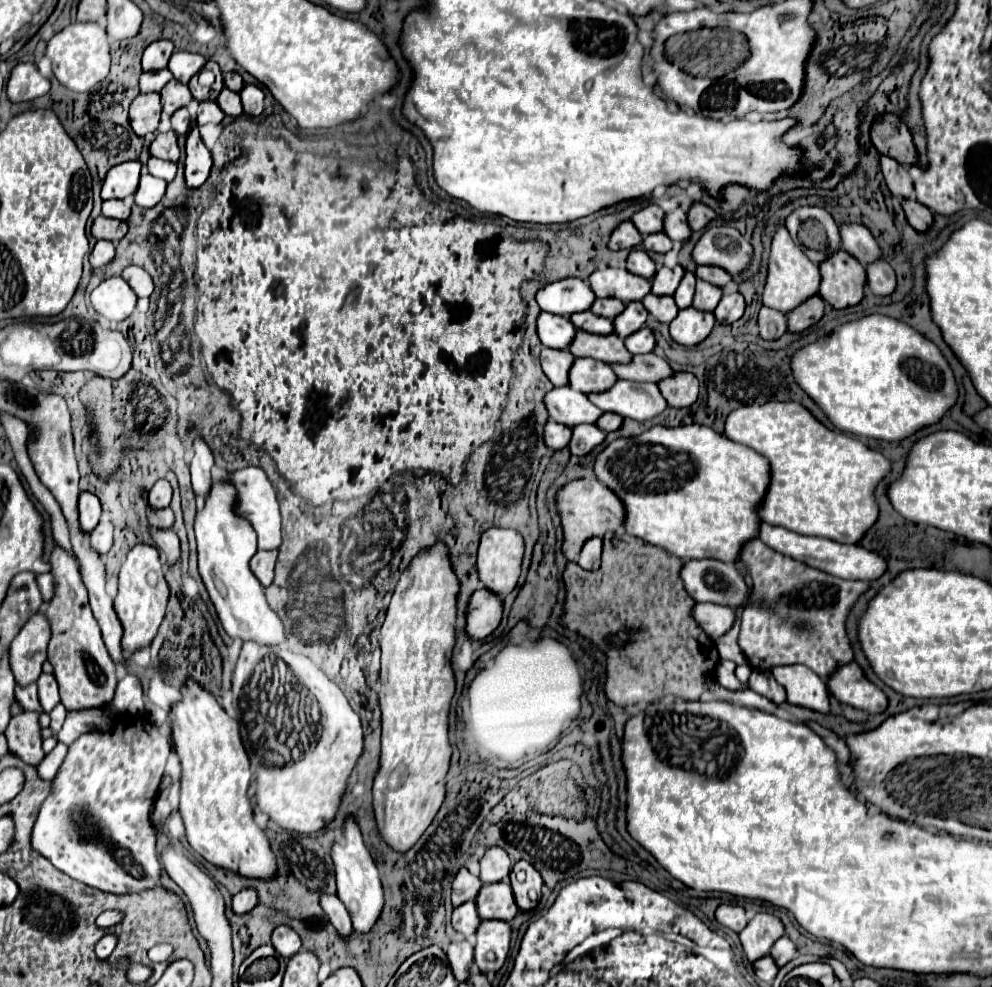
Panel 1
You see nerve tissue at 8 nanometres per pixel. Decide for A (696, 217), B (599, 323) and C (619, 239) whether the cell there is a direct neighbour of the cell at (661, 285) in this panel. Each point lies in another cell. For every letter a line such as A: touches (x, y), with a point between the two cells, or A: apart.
A: apart
B: apart
C: apart

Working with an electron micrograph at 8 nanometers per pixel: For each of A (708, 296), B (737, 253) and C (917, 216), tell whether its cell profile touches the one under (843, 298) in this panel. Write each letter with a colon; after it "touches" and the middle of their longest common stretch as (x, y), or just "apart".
A: apart
B: apart
C: apart

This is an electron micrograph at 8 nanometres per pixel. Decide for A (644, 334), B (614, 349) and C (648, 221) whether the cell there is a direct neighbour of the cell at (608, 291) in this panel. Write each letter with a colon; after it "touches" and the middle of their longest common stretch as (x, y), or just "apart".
A: apart
B: apart
C: apart

